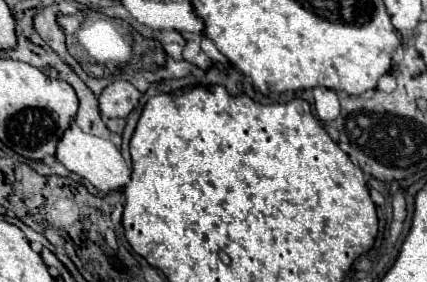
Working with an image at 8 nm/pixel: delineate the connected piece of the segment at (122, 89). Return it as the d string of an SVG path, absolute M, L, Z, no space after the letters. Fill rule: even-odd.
M114 81L98 95L98 109L102 117L128 117L138 105L140 91L128 81Z

